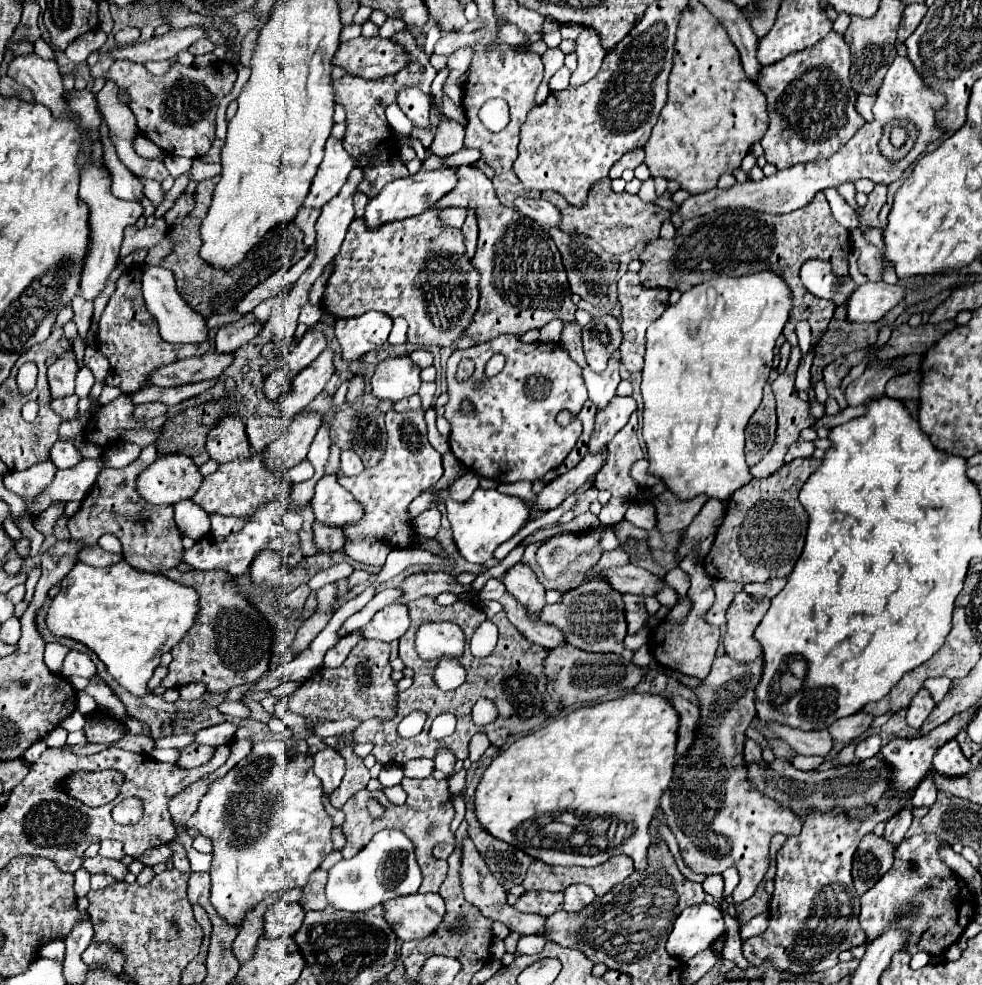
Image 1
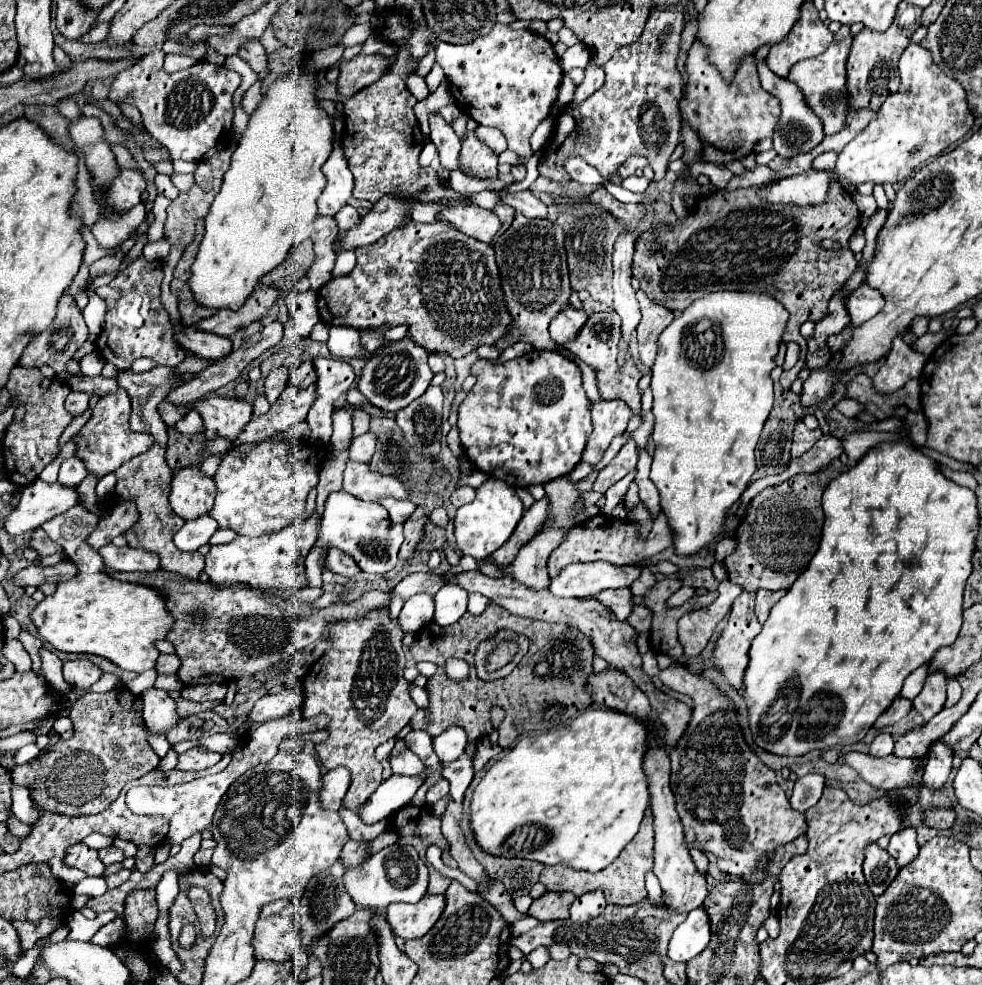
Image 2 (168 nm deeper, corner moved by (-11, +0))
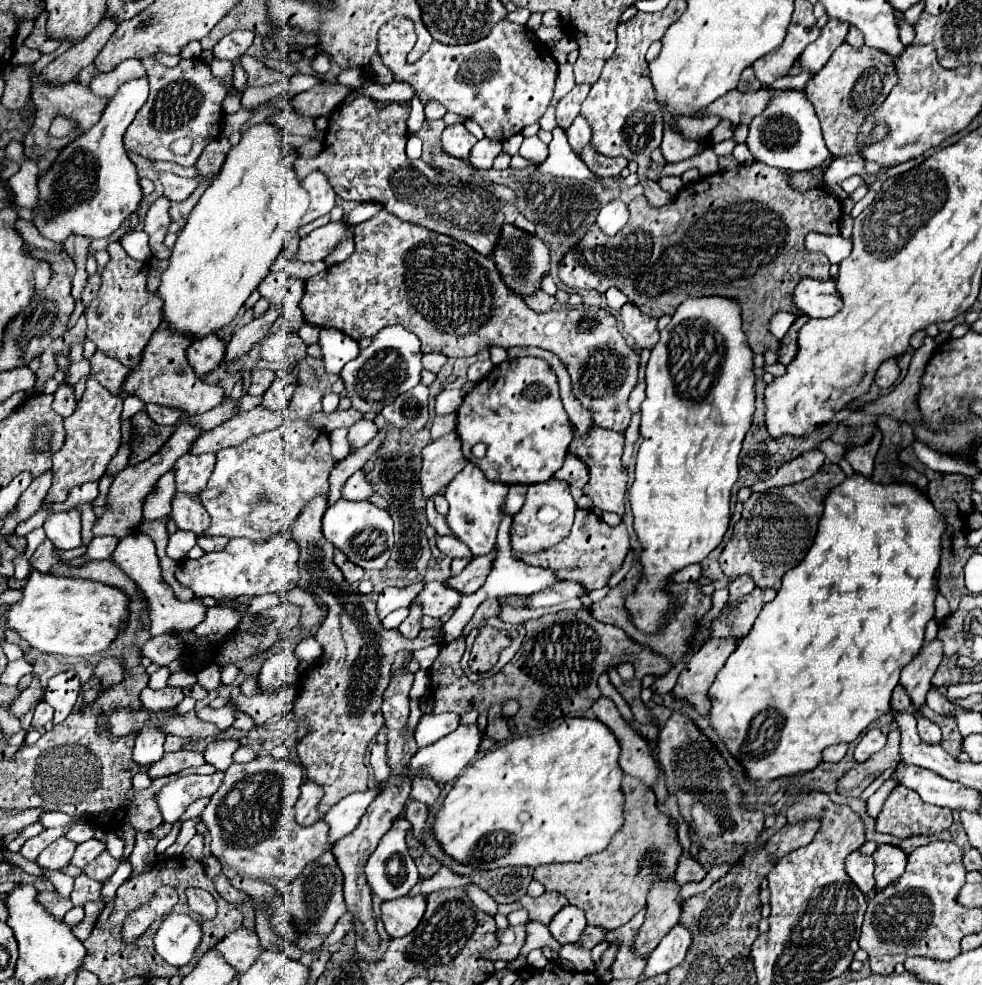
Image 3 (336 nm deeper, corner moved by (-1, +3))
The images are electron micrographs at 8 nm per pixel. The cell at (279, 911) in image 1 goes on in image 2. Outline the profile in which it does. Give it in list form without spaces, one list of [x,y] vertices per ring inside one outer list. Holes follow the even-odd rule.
[[[275,914],[261,918],[255,926],[253,946],[257,960],[291,960],[293,952],[301,946],[301,932],[297,932],[293,916]]]

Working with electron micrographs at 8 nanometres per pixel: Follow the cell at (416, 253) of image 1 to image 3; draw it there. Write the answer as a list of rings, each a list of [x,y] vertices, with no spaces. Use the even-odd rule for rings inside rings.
[[[379,211],[377,215],[373,215],[371,219],[355,225],[355,251],[349,259],[345,259],[343,263],[337,263],[333,267],[327,267],[325,271],[321,271],[319,275],[311,277],[305,281],[305,293],[303,293],[303,299],[299,303],[301,311],[303,311],[303,317],[307,323],[311,325],[317,325],[317,327],[333,327],[333,329],[339,329],[343,331],[345,335],[349,335],[351,339],[359,341],[363,337],[375,337],[383,327],[387,325],[403,325],[405,329],[409,329],[411,333],[415,333],[421,341],[421,351],[423,353],[443,353],[447,357],[471,357],[471,355],[477,355],[479,351],[483,351],[485,347],[503,347],[503,349],[509,349],[509,347],[541,347],[541,349],[547,349],[551,353],[555,353],[561,363],[565,365],[569,377],[571,377],[571,385],[573,385],[573,395],[577,401],[581,401],[583,409],[591,411],[591,417],[595,421],[597,427],[603,427],[603,429],[613,429],[613,431],[619,431],[623,433],[629,425],[629,419],[631,419],[631,411],[627,407],[627,399],[631,395],[631,391],[635,389],[637,385],[637,369],[639,369],[639,351],[637,349],[631,349],[627,345],[627,341],[623,339],[623,335],[619,333],[617,329],[617,319],[605,311],[605,309],[585,309],[585,307],[579,307],[579,309],[563,309],[563,311],[547,311],[547,313],[535,313],[533,309],[529,309],[525,305],[525,301],[517,295],[517,293],[511,293],[511,289],[507,289],[505,281],[501,279],[495,263],[479,253],[475,253],[475,249],[471,249],[469,245],[463,245],[461,241],[455,241],[453,237],[447,237],[447,235],[441,235],[441,233],[433,233],[421,225],[413,225],[413,223],[407,223],[407,221],[401,221],[397,219],[395,215],[387,213],[387,211]]]

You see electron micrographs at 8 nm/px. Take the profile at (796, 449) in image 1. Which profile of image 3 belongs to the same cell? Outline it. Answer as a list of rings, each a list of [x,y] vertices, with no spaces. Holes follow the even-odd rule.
[[[813,449],[809,451],[807,455],[803,457],[797,457],[793,459],[791,463],[785,463],[777,475],[765,483],[755,483],[753,489],[763,493],[763,491],[769,491],[769,489],[779,489],[779,487],[787,487],[787,485],[793,485],[793,483],[799,483],[803,479],[809,479],[817,473],[824,465],[825,455],[819,451],[819,449]]]

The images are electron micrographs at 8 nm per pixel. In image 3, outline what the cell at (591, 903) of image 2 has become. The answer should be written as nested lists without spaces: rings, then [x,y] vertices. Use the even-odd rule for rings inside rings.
[[[573,905],[563,907],[553,921],[549,923],[549,933],[553,935],[553,939],[559,945],[567,945],[567,943],[575,943],[579,941],[579,937],[583,935],[585,929],[585,915],[583,909],[577,909]]]

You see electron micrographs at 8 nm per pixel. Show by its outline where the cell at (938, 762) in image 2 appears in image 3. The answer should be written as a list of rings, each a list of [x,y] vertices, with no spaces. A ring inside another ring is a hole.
[[[919,709],[913,713],[913,717],[917,719],[917,729],[919,729],[919,735],[925,743],[939,743],[941,741],[941,729],[935,723],[931,723],[929,719],[925,719]]]

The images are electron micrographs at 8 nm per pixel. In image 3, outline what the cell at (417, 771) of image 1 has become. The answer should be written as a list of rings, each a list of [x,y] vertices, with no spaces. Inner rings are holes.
[[[375,743],[371,747],[371,757],[369,757],[369,763],[371,763],[371,769],[375,771],[375,781],[381,783],[383,779],[387,779],[389,775],[389,769],[387,769],[387,745],[379,745]]]

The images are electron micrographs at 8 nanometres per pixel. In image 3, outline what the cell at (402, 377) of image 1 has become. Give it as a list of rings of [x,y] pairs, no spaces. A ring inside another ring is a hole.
[[[391,325],[381,329],[381,333],[373,339],[373,343],[359,353],[357,359],[349,361],[343,371],[341,379],[345,383],[345,393],[351,399],[353,407],[361,413],[381,413],[385,405],[391,405],[395,397],[413,389],[421,379],[421,343],[419,339],[401,325]]]

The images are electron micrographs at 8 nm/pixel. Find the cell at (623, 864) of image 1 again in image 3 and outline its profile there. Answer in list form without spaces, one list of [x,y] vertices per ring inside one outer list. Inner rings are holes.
[[[625,775],[621,781],[625,795],[623,819],[625,825],[613,837],[603,853],[583,857],[579,863],[551,863],[535,869],[535,879],[545,885],[545,891],[563,893],[571,905],[587,913],[587,925],[617,929],[645,907],[647,893],[653,883],[667,881],[675,875],[683,847],[677,841],[671,819],[655,805],[655,793],[637,777]]]

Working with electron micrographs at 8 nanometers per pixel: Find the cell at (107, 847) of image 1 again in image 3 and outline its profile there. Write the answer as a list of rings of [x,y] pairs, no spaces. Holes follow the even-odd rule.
[[[89,839],[89,841],[85,841],[85,843],[79,843],[79,845],[75,847],[75,855],[73,855],[71,863],[73,863],[75,867],[83,869],[83,867],[85,867],[87,863],[91,863],[103,849],[105,849],[105,845],[103,845],[101,841],[97,841],[97,839]]]

